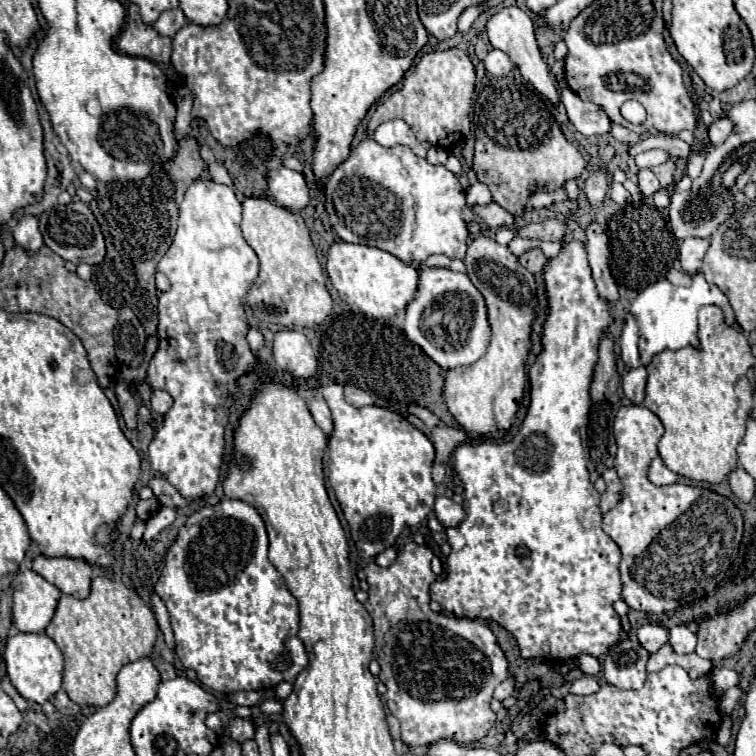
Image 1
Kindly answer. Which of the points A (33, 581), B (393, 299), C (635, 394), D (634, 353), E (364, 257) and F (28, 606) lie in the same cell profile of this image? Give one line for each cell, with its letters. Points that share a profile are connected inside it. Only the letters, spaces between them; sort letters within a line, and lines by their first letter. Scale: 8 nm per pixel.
A F
B E
C
D

